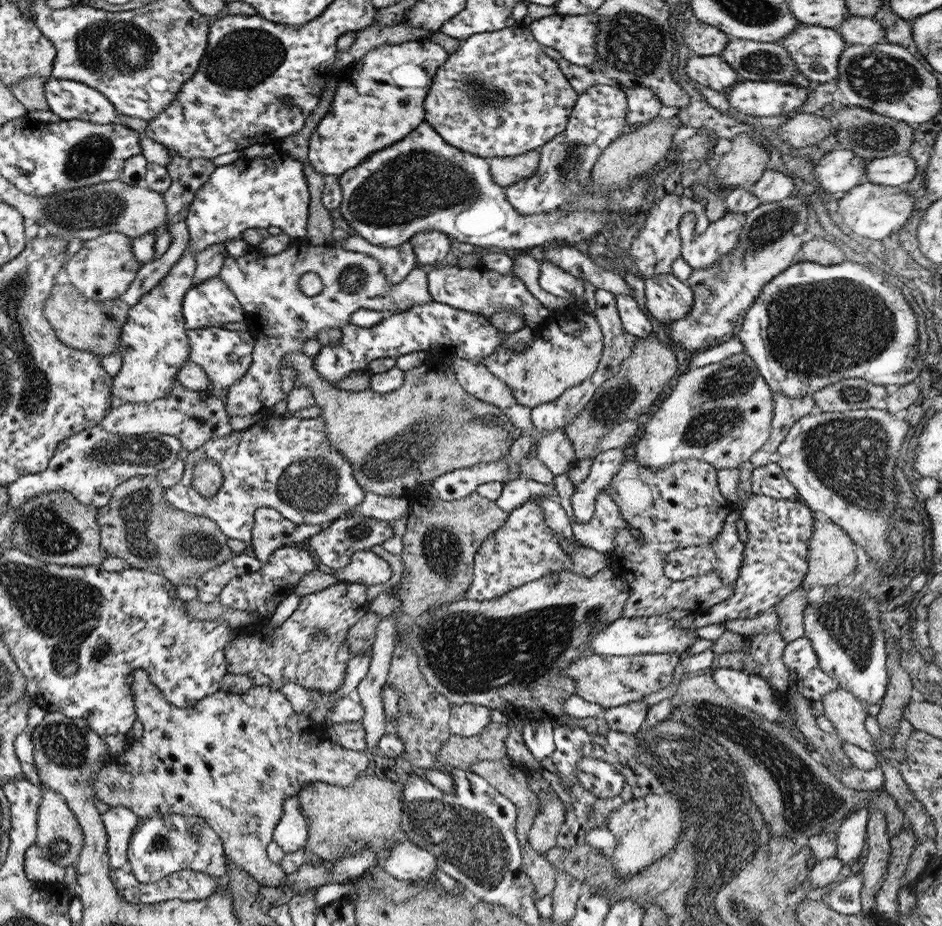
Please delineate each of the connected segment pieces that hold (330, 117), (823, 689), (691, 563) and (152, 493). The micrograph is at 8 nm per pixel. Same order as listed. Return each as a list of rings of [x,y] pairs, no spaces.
[[[416,40],[416,41],[408,41],[400,44],[384,44],[384,45],[376,45],[376,47],[372,48],[372,50],[368,51],[364,56],[359,59],[355,59],[355,62],[352,65],[346,65],[339,69],[336,73],[335,80],[338,82],[338,87],[335,88],[334,101],[332,101],[332,105],[330,105],[330,109],[326,113],[326,116],[318,123],[318,126],[314,128],[314,132],[310,134],[309,140],[309,162],[310,166],[313,166],[316,172],[320,174],[336,174],[341,175],[344,174],[347,170],[358,166],[360,162],[364,162],[368,160],[368,156],[372,156],[374,152],[378,150],[382,150],[382,148],[388,148],[388,146],[392,146],[396,144],[396,142],[400,142],[403,138],[406,138],[410,132],[412,132],[419,124],[422,124],[426,120],[424,118],[424,99],[426,99],[427,91],[432,84],[432,79],[434,79],[434,75],[436,75],[436,71],[438,71],[438,67],[444,64],[444,61],[448,59],[449,52],[444,49],[444,47],[434,43],[434,41],[430,40]]]
[[[806,636],[787,642],[782,660],[790,672],[788,681],[812,701],[821,700],[828,692],[840,688],[838,680],[822,670],[812,642]]]
[[[736,510],[728,514],[726,522],[722,524],[722,530],[718,534],[718,538],[710,544],[702,544],[702,546],[690,546],[686,548],[677,548],[668,553],[664,557],[665,573],[672,580],[684,580],[689,576],[705,574],[706,571],[716,571],[724,583],[734,583],[740,574],[740,566],[744,560],[744,548],[746,545],[742,543],[736,533],[736,521],[741,516],[741,510]]]
[[[136,475],[118,485],[110,502],[98,508],[96,522],[100,525],[100,544],[109,556],[124,559],[130,567],[140,568],[164,576],[178,586],[195,586],[208,570],[224,564],[233,557],[228,547],[229,539],[218,527],[216,521],[204,515],[192,515],[178,510],[164,498],[165,488],[152,475]]]

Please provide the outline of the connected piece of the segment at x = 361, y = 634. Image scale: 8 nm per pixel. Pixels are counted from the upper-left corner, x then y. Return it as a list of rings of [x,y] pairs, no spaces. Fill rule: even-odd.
[[[369,610],[356,624],[352,625],[346,632],[346,642],[348,648],[352,652],[352,657],[355,654],[360,654],[360,651],[370,651],[372,655],[373,644],[377,635],[377,626],[380,623],[381,616],[372,610]]]

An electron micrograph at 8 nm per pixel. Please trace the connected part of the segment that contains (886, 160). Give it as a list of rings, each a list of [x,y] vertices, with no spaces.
[[[908,153],[885,156],[867,162],[864,182],[907,191],[916,172],[916,162]]]

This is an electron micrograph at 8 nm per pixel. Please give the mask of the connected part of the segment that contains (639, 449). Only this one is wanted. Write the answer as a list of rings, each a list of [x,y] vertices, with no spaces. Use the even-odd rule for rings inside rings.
[[[745,351],[737,352],[715,364],[694,368],[682,374],[670,394],[652,417],[644,424],[644,433],[639,433],[634,445],[634,458],[640,466],[660,470],[674,462],[694,458],[712,464],[716,470],[737,469],[740,464],[750,460],[769,440],[774,418],[774,400],[768,383],[760,375],[752,357]]]

